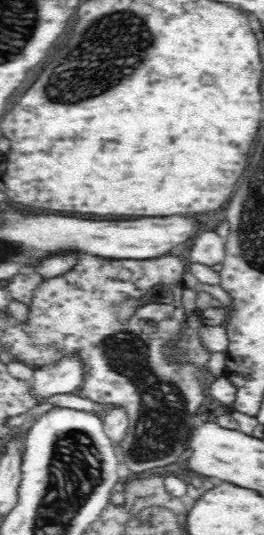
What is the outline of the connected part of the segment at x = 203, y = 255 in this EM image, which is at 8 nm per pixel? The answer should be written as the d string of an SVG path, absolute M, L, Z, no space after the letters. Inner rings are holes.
M207 230L200 231L200 234L194 236L192 246L188 250L187 264L198 263L212 267L223 262L225 240L216 234L214 230Z

